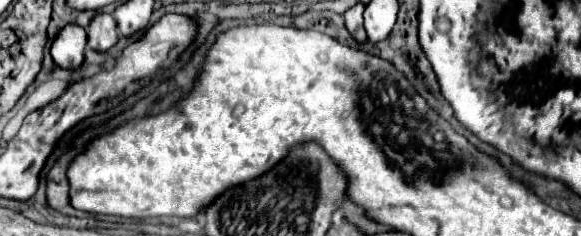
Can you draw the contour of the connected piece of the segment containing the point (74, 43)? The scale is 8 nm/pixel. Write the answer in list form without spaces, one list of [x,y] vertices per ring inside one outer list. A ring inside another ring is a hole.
[[[67,24],[59,30],[51,44],[51,56],[57,66],[65,70],[75,70],[83,62],[83,50],[87,44],[87,34],[77,24]]]

